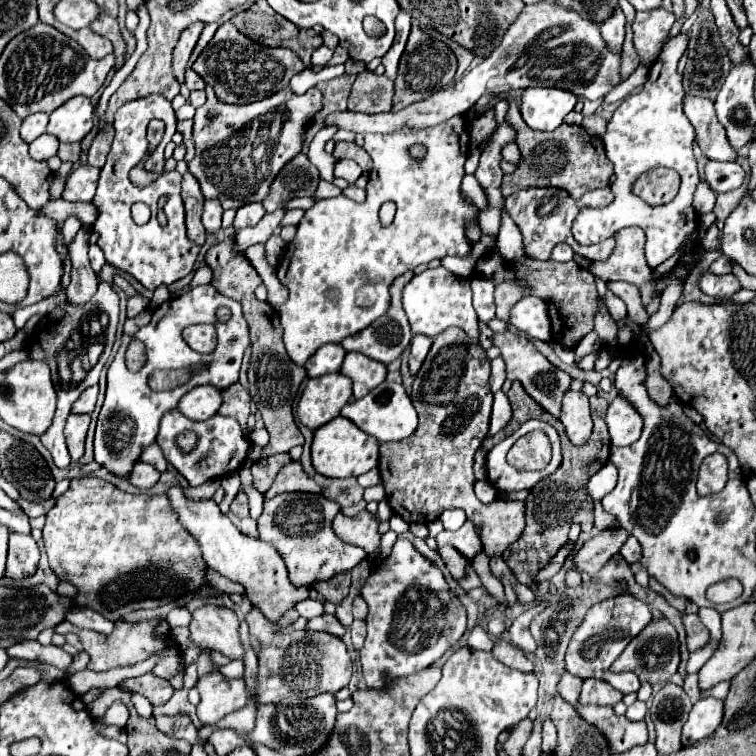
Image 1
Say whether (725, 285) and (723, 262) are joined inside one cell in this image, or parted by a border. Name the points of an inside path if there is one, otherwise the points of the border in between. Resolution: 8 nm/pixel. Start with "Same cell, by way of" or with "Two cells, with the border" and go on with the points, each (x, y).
Two cells, with the border (708, 268), (710, 271), (713, 271), (715, 274), (718, 275), (732, 273)

